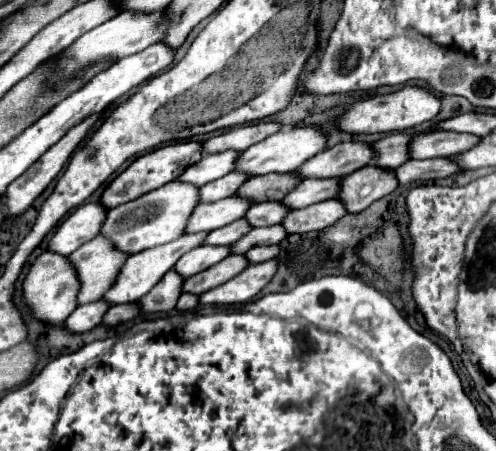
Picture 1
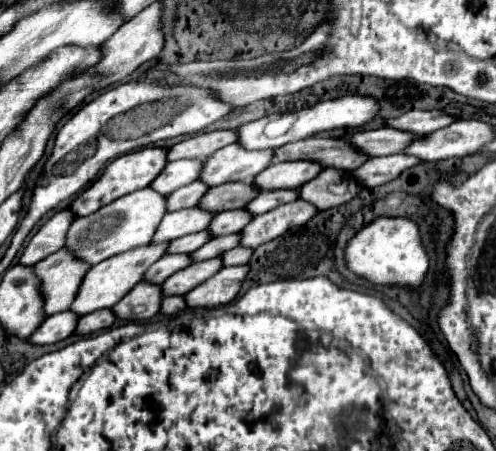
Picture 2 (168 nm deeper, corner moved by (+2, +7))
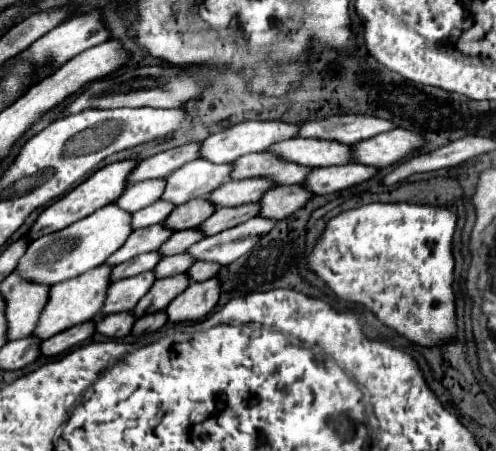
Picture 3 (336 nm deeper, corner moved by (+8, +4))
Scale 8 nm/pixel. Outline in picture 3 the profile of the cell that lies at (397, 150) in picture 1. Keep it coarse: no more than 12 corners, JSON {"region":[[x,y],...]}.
{"region":[[270,152],[234,162],[232,178],[268,176],[276,184],[300,184],[310,166]]}

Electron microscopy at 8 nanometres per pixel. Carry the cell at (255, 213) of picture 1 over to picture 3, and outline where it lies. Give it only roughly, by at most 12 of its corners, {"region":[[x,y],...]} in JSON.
{"region":[[200,228],[180,230],[160,246],[164,256],[186,252],[206,238]]}

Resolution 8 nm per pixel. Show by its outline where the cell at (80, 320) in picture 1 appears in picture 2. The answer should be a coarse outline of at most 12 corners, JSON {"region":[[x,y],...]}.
{"region":[[70,311],[46,317],[28,337],[32,345],[72,335],[78,317]]}

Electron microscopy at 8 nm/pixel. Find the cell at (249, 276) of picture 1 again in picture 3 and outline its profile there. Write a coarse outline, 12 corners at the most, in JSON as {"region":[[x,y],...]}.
{"region":[[218,278],[192,282],[168,308],[170,322],[202,320],[220,300]]}

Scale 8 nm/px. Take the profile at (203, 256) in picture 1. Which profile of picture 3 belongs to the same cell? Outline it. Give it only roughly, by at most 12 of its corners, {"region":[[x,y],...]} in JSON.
{"region":[[154,272],[112,282],[100,316],[134,310]]}

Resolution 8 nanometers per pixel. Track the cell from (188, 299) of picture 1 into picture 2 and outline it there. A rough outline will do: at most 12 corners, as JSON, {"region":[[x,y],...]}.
{"region":[[164,297],[162,315],[178,315],[186,309],[184,297]]}

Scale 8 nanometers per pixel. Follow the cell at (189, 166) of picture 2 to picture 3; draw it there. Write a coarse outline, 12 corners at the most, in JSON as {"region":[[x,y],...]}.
{"region":[[164,178],[130,184],[116,200],[126,212],[160,200]]}

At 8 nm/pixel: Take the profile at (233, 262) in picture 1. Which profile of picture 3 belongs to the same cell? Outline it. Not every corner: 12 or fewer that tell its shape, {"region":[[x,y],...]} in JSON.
{"region":[[186,274],[158,278],[134,316],[164,310],[190,284]]}

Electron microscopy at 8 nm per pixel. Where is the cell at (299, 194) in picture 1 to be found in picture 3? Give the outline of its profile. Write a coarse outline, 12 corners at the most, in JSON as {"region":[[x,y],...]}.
{"region":[[258,202],[222,206],[202,228],[208,236],[260,214]]}

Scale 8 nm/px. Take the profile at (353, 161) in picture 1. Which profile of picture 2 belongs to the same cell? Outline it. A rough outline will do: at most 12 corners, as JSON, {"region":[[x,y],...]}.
{"region":[[310,161],[272,163],[252,185],[258,191],[300,189],[322,171]]}

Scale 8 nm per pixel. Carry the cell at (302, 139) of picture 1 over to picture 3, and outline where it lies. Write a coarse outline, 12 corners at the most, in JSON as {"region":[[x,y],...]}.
{"region":[[192,160],[166,178],[164,200],[206,198],[232,164]]}

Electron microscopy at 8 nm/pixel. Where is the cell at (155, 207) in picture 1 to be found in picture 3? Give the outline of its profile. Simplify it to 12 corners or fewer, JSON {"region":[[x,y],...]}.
{"region":[[108,204],[34,240],[16,270],[50,286],[104,264],[134,230]]}

